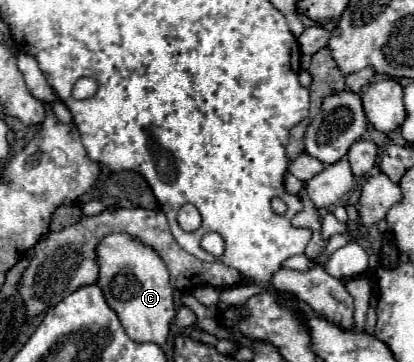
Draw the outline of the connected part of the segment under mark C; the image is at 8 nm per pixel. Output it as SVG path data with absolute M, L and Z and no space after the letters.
M120 233L104 237L104 241L100 241L96 247L96 253L100 263L98 285L104 289L108 305L116 309L128 337L132 337L136 343L166 343L176 311L168 271L158 253L154 249L148 249L148 245L140 245L140 241L132 241L132 237L124 237Z

